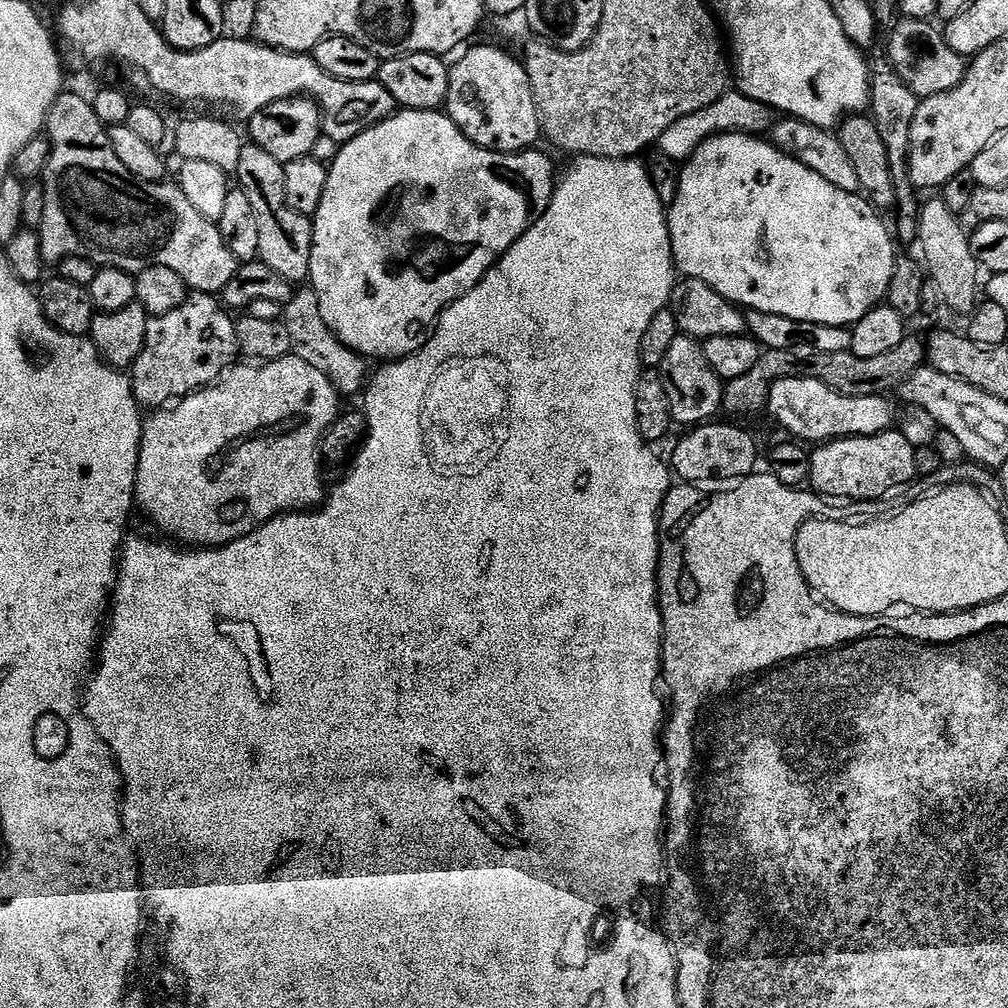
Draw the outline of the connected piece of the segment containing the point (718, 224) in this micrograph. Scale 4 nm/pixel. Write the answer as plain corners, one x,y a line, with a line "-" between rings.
722,132
711,136
709,140
702,142
702,146
698,146
698,150
694,150
692,156
683,161
681,168
684,169
681,172
679,169
678,183
675,185
672,204
667,209
666,215
668,233
672,239
672,259
676,261
677,269
687,279
706,282
706,286
718,290
722,298
744,310
762,314
782,314
782,318
794,318
798,322
814,322
839,328
857,324
871,308
877,307
887,297
898,259
897,241
889,225
888,228
884,225
884,220
880,217
883,215
873,208
863,195
838,190
838,186
826,182
822,174
814,174
810,166
798,162
767,139
747,136
744,132

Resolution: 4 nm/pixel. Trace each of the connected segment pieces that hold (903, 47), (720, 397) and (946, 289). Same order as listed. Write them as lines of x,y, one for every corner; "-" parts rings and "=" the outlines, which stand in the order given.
900,18
895,21
891,29
892,37
888,40
889,63
902,78
902,82
906,82
906,86
910,86
910,90
914,90
914,94
921,98
954,90
954,86
962,82
966,67
965,57
950,50
941,29
934,25
927,20
=
679,334
674,338
665,358
658,367
666,398
670,402
670,414
677,425
699,426
717,419
724,407
724,385
718,374
706,362
701,341
=
936,198
921,207
919,244
924,251
922,260
927,275
937,283
941,301
956,312
975,312
978,307
976,287
981,287
982,269
972,253
969,229
962,223
961,217
952,212
950,206
946,206
944,199

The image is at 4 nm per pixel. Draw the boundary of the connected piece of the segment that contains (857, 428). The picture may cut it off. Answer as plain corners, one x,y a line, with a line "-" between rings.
791,376
774,382
766,412
792,435
789,437
819,446
829,440
840,440
843,436
873,436
879,432
889,431
898,420
890,401
888,396
838,394
830,390
830,386
814,378

